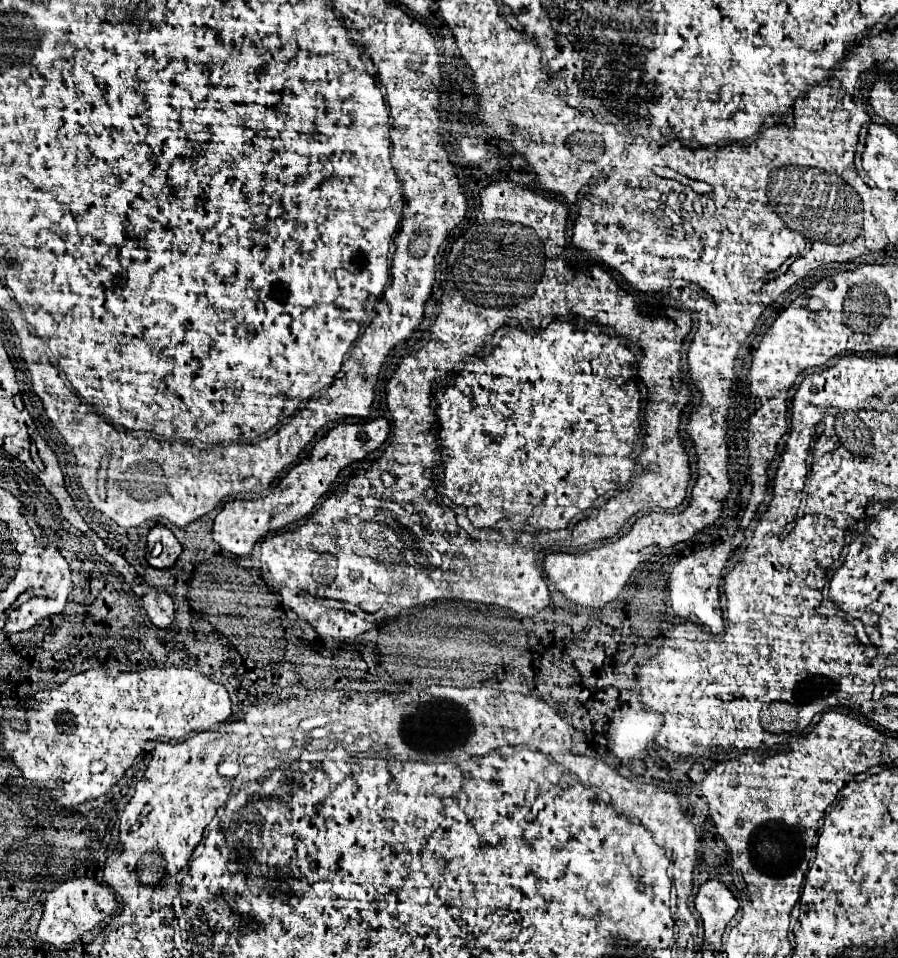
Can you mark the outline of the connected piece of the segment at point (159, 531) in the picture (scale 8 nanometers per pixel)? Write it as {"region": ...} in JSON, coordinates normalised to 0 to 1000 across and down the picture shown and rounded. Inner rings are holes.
{"region":[[[180,547],[171,549],[165,557],[165,576],[163,576],[163,585],[169,593],[189,593],[194,591],[194,587],[198,585],[203,576],[200,566],[196,564],[196,559],[183,551]]]}

